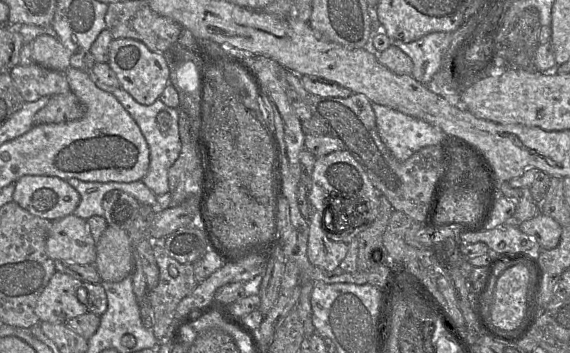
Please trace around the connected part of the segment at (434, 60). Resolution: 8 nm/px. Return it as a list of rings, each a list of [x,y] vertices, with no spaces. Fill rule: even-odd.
[[[433,32],[409,43],[391,40],[391,44],[411,58],[413,62],[411,76],[426,85],[440,69],[443,56],[451,44],[452,33]]]

